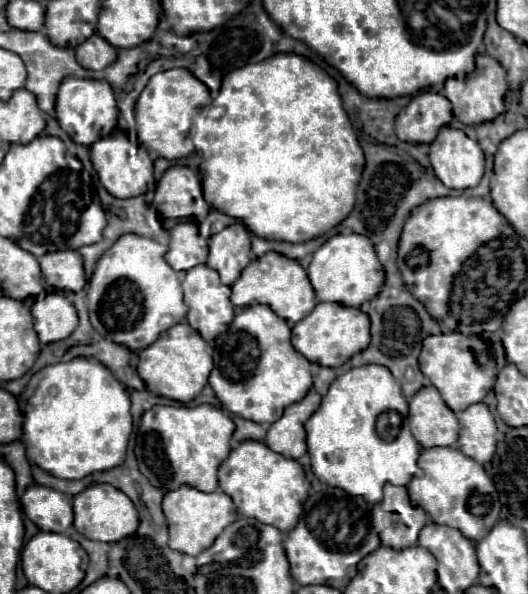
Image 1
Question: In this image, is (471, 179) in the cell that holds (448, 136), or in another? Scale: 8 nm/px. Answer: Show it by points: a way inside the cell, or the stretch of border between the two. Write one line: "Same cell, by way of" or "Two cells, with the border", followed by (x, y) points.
Same cell, by way of (459, 141), (461, 171)

